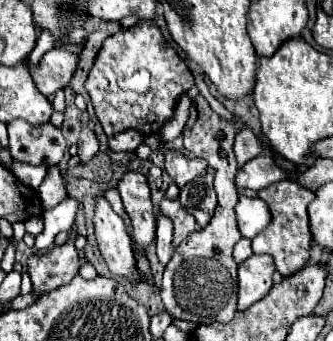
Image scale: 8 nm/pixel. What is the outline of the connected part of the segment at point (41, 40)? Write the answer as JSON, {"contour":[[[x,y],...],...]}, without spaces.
{"contour":[[[41,32],[39,38],[37,38],[37,46],[35,46],[33,52],[31,52],[31,64],[37,64],[39,58],[41,58],[47,50],[51,50],[51,48],[55,48],[53,36],[51,36],[49,32]]]}

